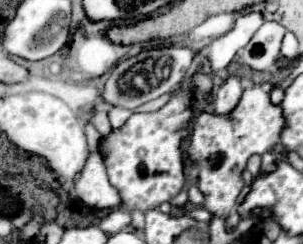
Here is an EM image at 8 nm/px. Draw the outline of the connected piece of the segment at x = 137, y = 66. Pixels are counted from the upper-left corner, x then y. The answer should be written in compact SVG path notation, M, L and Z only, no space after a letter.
M187 47L151 49L151 51L143 51L135 57L129 57L125 61L121 61L117 67L113 67L109 79L105 81L103 101L109 105L125 107L125 109L137 109L139 105L177 89L187 73L191 61L193 61L193 51Z

